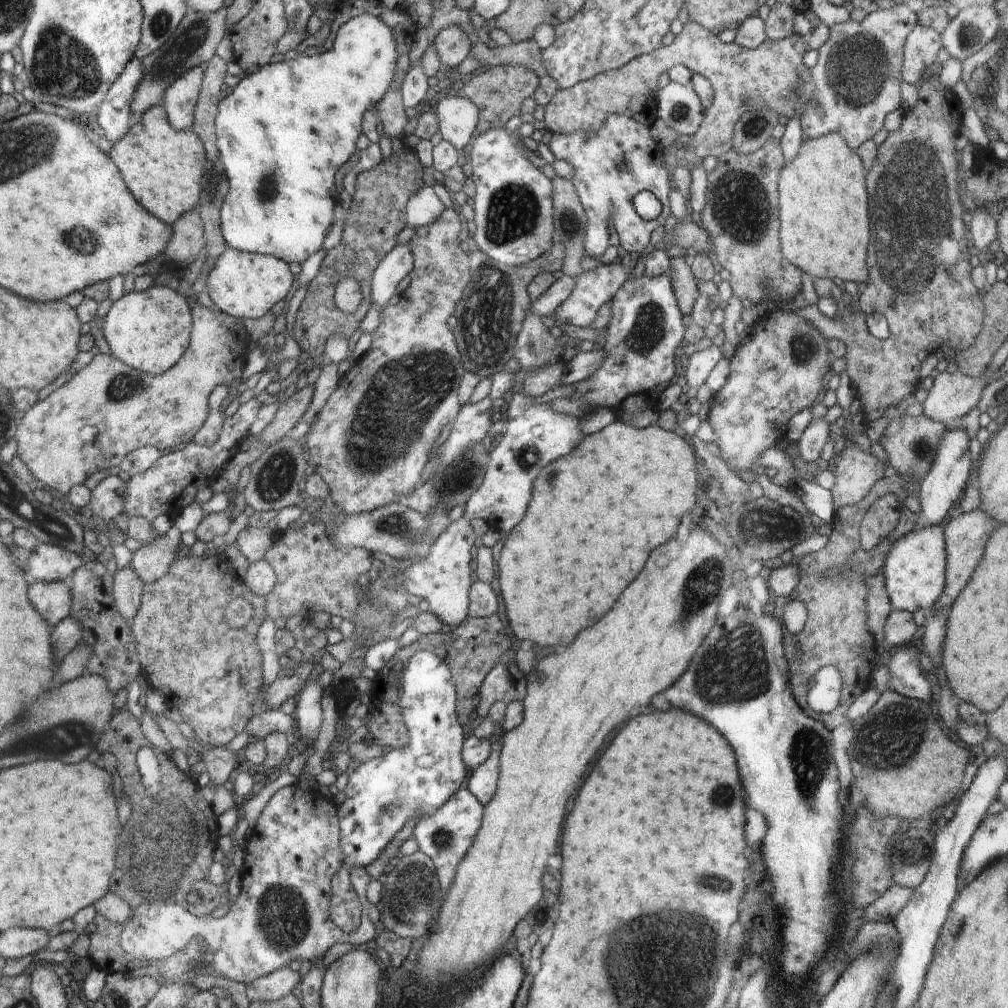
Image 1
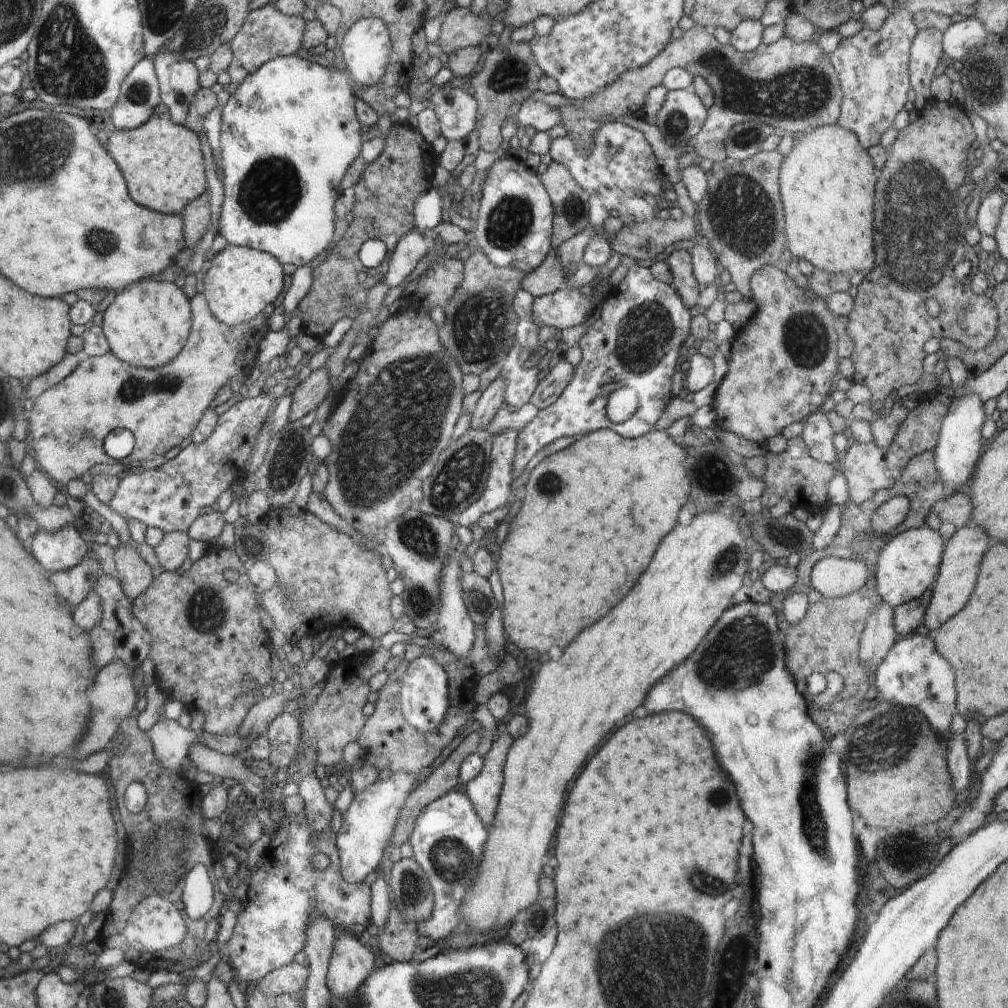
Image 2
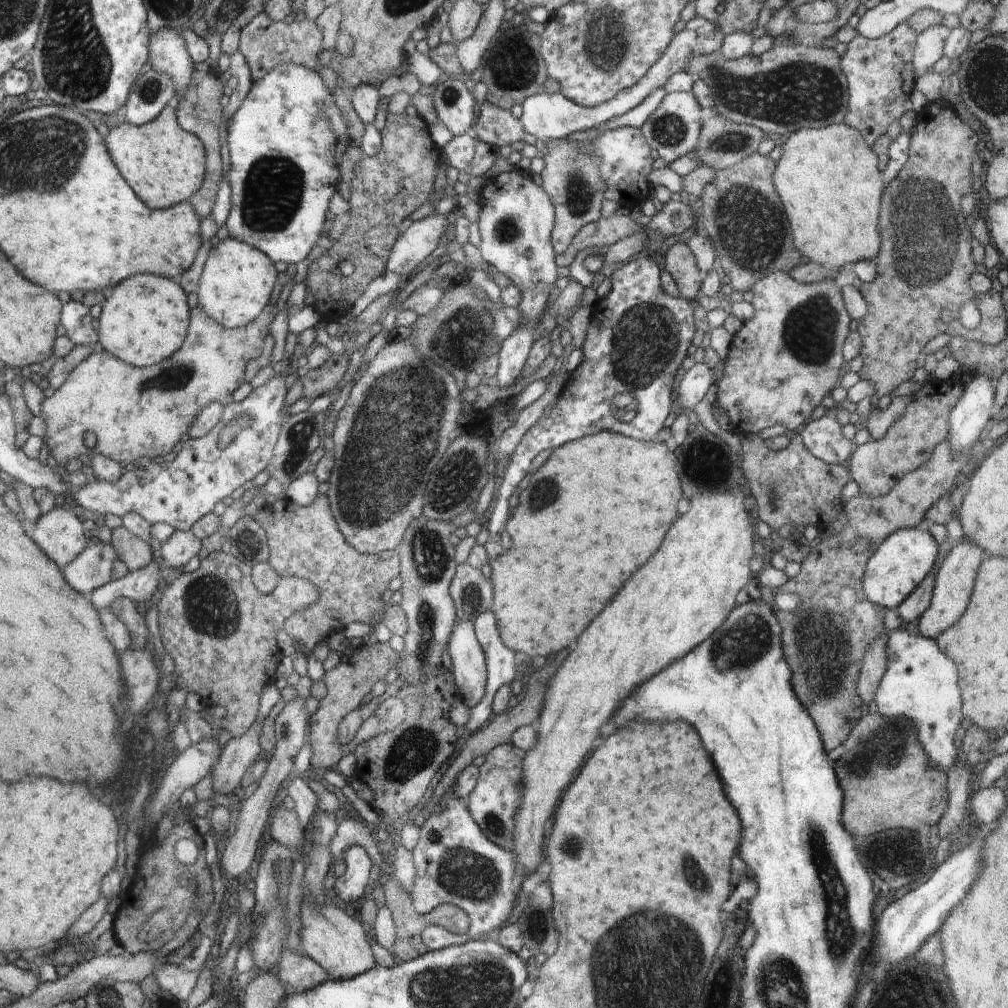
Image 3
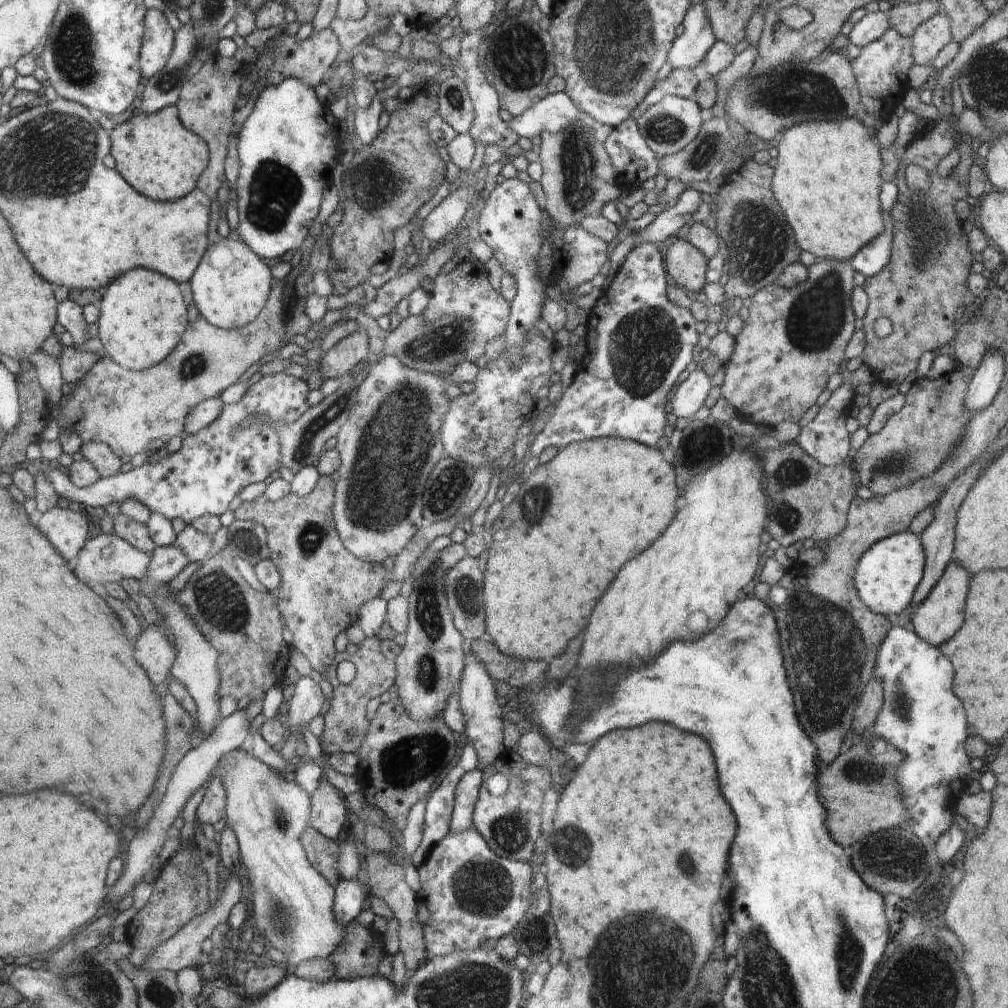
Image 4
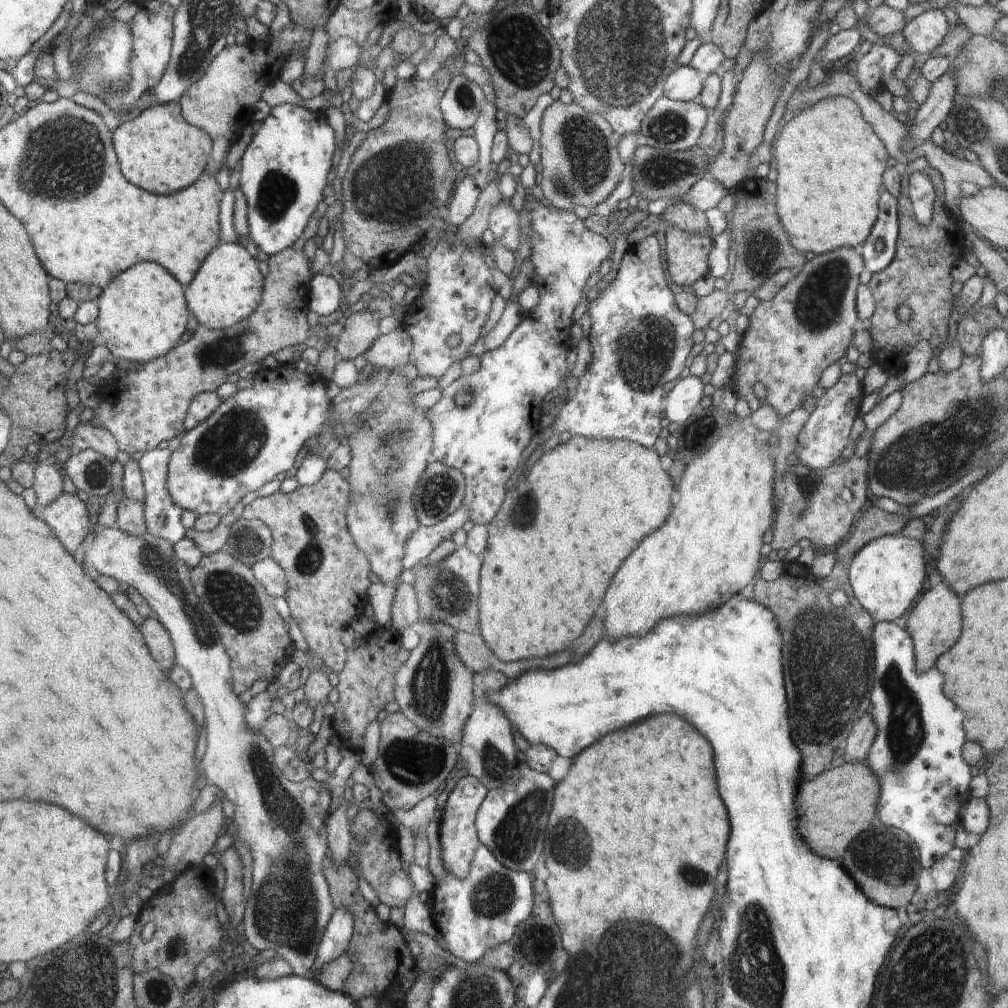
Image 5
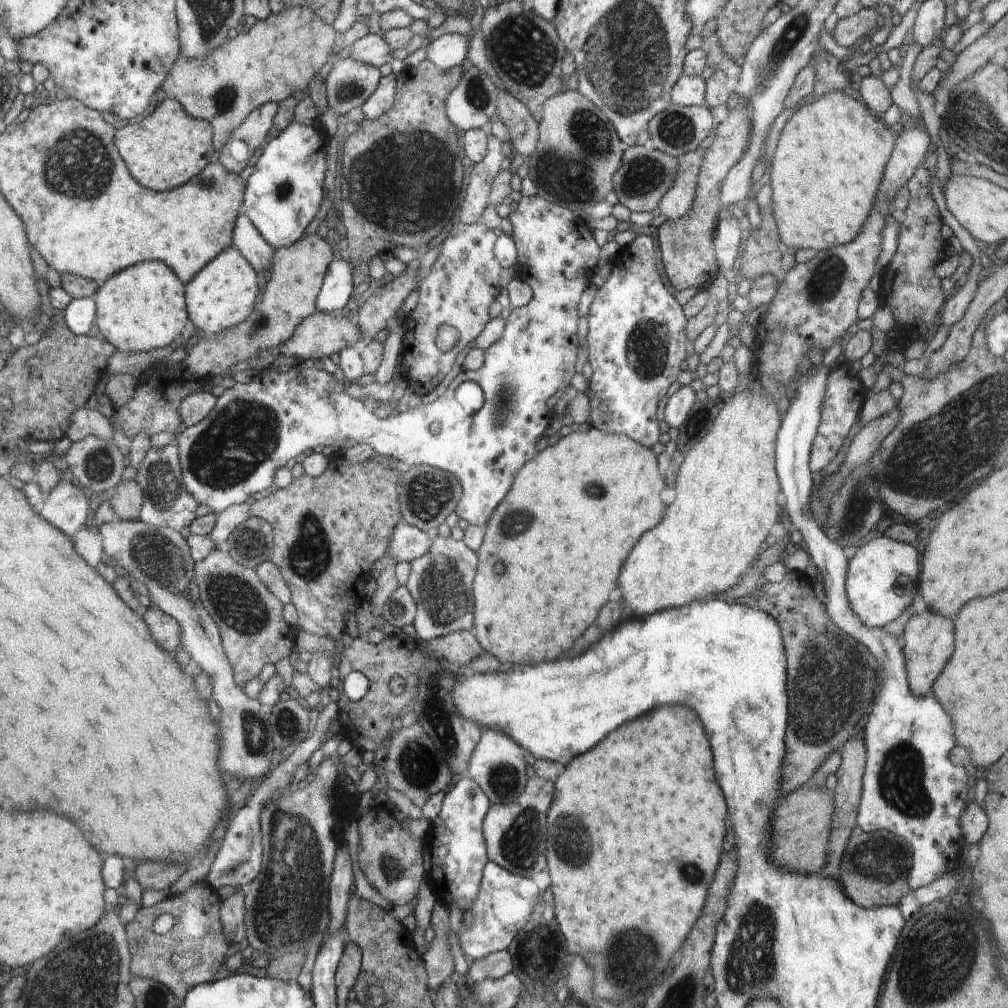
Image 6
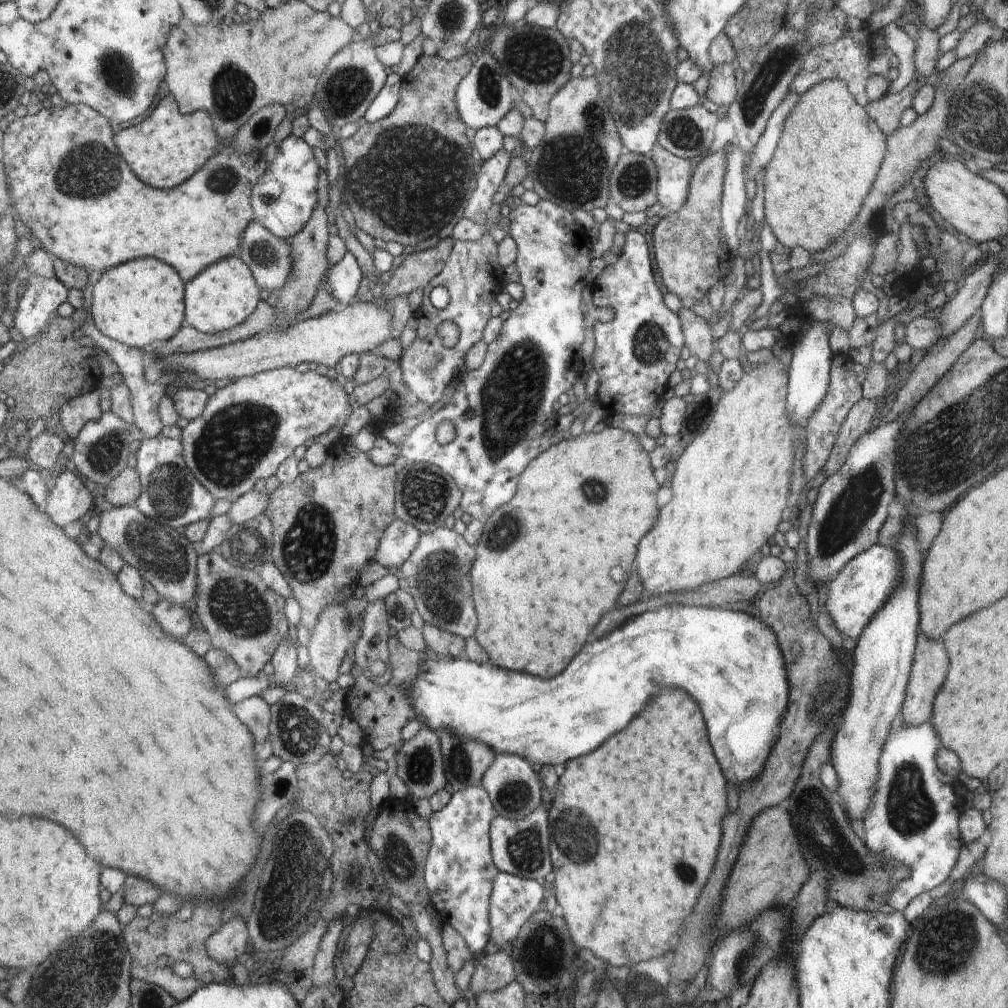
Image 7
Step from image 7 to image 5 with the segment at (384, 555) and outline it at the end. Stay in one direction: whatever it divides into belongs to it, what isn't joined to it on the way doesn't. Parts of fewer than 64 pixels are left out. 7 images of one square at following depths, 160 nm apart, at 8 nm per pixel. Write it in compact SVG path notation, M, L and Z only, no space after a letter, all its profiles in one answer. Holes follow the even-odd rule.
M460 506L456 512L446 516L438 524L426 528L418 526L410 540L406 542L406 570L411 570L418 562L428 560L430 553L436 549L443 540L452 538L453 534L462 529L464 523L470 518L470 508Z

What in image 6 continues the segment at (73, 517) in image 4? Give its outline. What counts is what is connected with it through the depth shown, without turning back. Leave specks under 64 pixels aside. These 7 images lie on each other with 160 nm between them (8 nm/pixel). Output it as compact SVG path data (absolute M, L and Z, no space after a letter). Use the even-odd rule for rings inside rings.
M62 478L48 493L40 514L64 534L74 536L88 520L88 500L72 481Z

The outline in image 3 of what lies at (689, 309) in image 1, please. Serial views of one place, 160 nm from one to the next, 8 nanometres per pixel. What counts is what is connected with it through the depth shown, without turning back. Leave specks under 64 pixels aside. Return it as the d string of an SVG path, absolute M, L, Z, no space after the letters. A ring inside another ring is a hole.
M678 242L670 247L664 258L664 266L676 281L681 296L693 300L703 282L697 259L690 252L687 242Z

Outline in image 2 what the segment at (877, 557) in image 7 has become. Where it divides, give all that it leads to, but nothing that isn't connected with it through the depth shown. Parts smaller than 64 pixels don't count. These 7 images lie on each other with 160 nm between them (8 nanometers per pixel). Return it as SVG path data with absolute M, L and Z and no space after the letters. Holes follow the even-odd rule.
M915 527L894 536L885 544L879 552L879 557L875 566L875 587L882 600L892 608L920 598L924 591L932 590L937 576L939 575L939 566L944 552L945 541L938 530L925 527Z

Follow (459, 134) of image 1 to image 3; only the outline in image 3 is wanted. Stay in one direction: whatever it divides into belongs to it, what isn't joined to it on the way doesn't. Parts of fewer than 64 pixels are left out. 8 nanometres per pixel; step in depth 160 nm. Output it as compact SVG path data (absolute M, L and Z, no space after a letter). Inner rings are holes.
M450 78L439 84L432 95L437 117L451 130L453 136L469 133L476 121L478 103L464 83L462 80Z

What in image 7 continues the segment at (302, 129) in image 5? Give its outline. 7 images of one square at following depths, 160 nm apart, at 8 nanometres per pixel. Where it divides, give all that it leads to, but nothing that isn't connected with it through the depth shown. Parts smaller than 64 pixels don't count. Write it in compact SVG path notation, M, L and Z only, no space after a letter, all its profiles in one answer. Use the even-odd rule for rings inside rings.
M288 135L280 144L279 154L266 170L266 174L258 180L252 190L251 205L255 212L254 220L280 238L287 239L300 233L318 206L316 184L318 184L318 164L312 154L312 148L302 137Z

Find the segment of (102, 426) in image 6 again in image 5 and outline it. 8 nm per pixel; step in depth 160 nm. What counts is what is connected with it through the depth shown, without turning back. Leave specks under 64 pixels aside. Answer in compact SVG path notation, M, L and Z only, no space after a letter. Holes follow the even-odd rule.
M91 422L87 424L79 423L76 426L76 430L74 430L72 438L70 438L71 448L74 452L94 450L94 452L102 454L110 462L116 461L119 452L117 440L114 439L114 436L108 430L98 428Z

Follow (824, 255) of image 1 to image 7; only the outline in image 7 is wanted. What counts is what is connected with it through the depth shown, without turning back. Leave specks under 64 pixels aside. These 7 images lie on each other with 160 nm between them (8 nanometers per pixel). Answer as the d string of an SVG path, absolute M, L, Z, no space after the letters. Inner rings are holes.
M834 79L825 80L814 85L810 90L799 96L794 108L786 117L782 134L780 135L778 146L776 147L772 160L764 167L764 208L765 221L770 226L771 235L776 236L777 242L789 247L805 248L809 253L817 253L826 247L832 246L833 242L839 237L839 234L856 218L864 199L872 190L873 182L878 174L882 159L887 151L887 136L880 130L880 127L874 122L874 119L868 114L868 111L855 99L855 96L849 91L847 82Z

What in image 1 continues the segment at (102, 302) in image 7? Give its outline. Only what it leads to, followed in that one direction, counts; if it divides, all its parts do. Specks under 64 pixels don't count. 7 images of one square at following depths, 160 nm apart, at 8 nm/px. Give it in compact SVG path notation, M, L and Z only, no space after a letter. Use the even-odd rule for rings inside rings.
M152 285L141 291L131 291L115 300L102 324L102 334L116 358L122 358L136 370L162 374L172 369L188 348L192 318L190 308L179 292L166 286Z

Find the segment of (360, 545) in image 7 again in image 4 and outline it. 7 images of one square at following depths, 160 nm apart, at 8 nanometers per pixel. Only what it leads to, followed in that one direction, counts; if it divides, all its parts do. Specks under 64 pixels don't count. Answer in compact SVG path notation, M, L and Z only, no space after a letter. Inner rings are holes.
M320 475L310 494L291 492L276 502L261 495L253 501L244 501L234 511L236 519L260 523L267 530L269 559L282 576L282 614L293 634L292 646L307 657L312 669L322 674L333 666L338 654L338 638L342 638L350 626L358 626L360 605L378 597L391 580L404 582L413 574L419 556L428 549L430 542L438 536L450 535L463 522L458 516L452 516L445 521L426 524L423 531L397 554L394 569L388 571L383 564L359 559L344 545L333 514L335 486L331 475Z

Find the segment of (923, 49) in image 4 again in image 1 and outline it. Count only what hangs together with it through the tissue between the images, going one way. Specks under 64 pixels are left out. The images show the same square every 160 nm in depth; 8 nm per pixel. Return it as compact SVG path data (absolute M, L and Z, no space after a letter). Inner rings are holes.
M916 25L910 34L906 37L903 48L903 65L902 76L903 80L911 85L918 85L928 74L929 66L934 64L938 50L943 47L940 34L934 29Z

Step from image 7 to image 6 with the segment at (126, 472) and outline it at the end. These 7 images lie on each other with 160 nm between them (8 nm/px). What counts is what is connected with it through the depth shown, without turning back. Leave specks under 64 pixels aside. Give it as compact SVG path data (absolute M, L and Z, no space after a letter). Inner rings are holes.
M134 479L121 480L108 493L109 503L120 519L125 521L136 520L143 507L145 496L140 485Z

